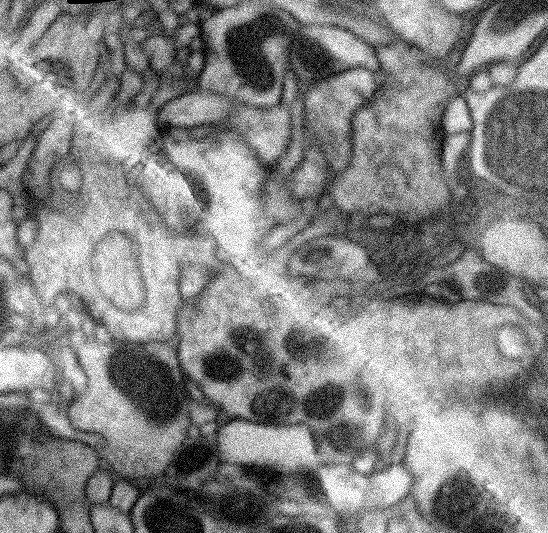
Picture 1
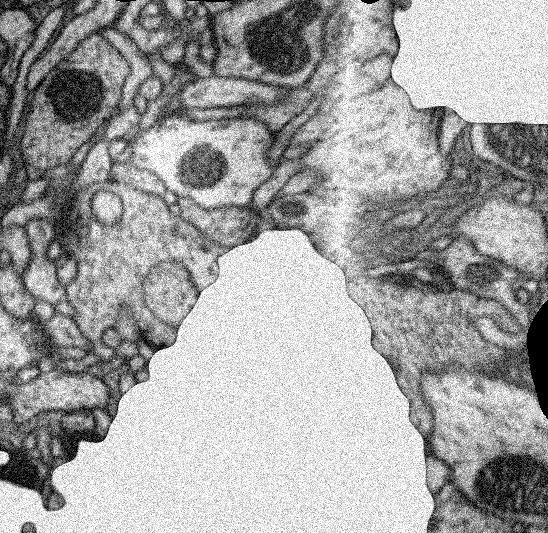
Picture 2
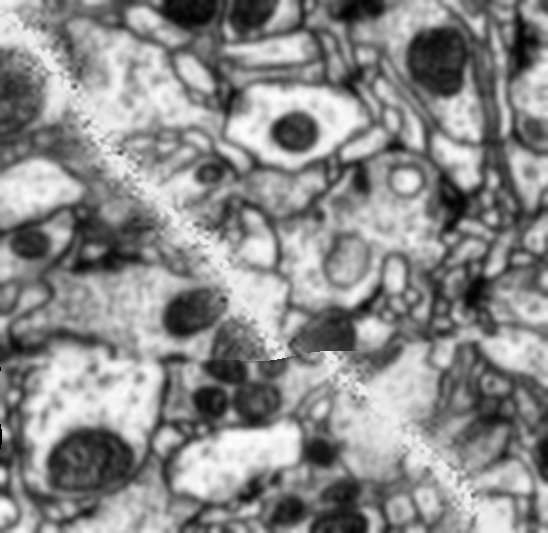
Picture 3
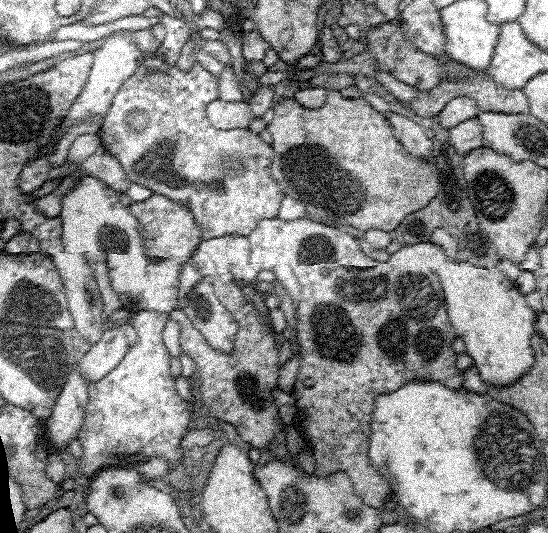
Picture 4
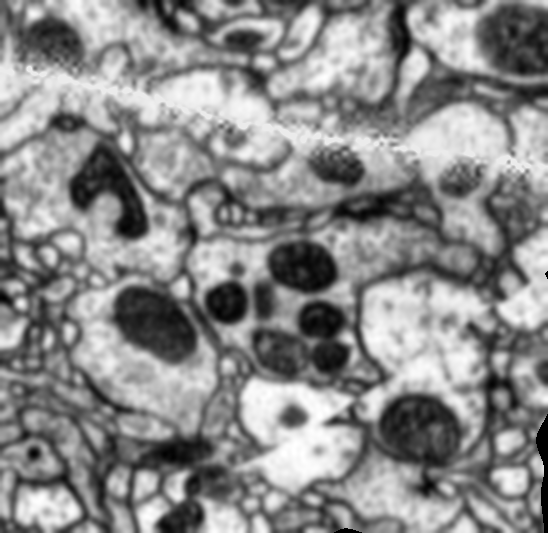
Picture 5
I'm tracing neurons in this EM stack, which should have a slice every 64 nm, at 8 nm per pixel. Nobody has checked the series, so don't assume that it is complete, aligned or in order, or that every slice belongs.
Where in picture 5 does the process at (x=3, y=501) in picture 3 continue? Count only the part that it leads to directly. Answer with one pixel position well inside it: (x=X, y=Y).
(x=513, y=481)

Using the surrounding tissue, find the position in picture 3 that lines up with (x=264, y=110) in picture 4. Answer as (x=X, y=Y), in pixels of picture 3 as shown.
(x=395, y=305)

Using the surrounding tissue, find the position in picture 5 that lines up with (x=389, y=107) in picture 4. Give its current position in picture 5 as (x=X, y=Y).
(x=100, y=410)

